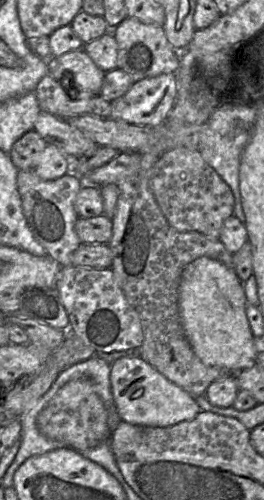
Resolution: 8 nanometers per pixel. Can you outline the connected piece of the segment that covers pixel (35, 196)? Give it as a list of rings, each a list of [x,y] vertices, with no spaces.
[[[31,169],[19,170],[17,187],[27,223],[36,240],[46,249],[47,255],[61,266],[70,266],[71,255],[82,244],[75,231],[79,216],[74,207],[82,184],[80,176],[68,172],[55,180],[42,180]]]

